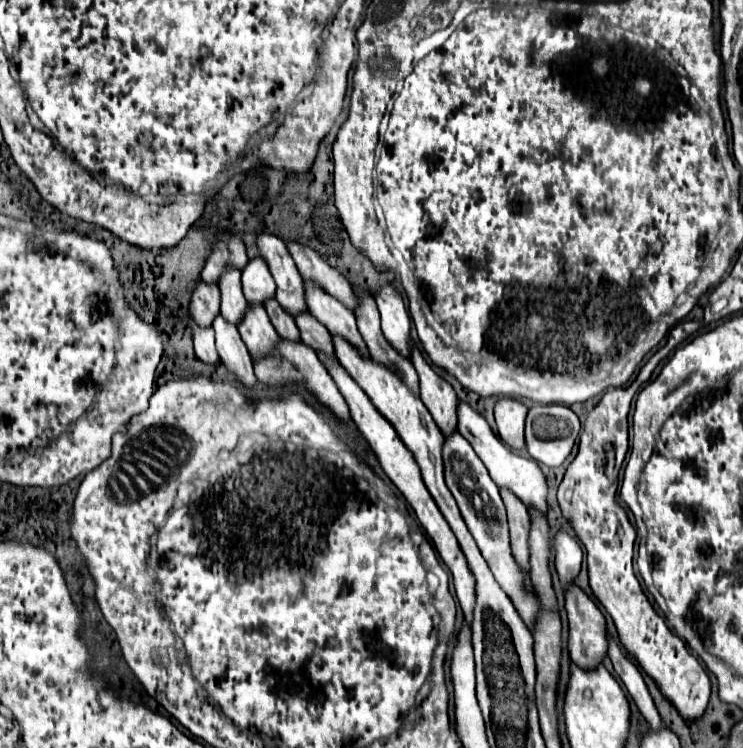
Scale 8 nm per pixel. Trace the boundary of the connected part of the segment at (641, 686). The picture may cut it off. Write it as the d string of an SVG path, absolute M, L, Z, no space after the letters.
M612 639L610 641L610 649L608 649L608 657L612 659L612 665L614 665L614 671L618 673L618 677L622 679L622 683L626 685L628 693L632 695L634 703L638 705L642 717L646 719L646 723L658 731L662 727L662 719L658 715L658 709L654 707L654 701L646 689L646 683L638 671L638 667L628 659L626 653L622 653L620 645L616 645Z

